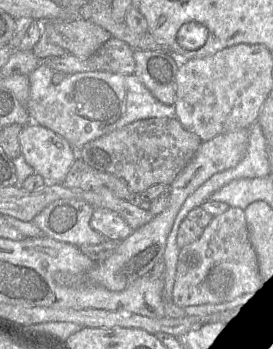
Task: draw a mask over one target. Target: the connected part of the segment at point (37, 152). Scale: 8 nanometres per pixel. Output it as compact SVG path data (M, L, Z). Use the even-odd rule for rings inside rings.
M33 121L22 126L19 144L27 164L43 177L47 186L63 184L77 158L77 152L65 138Z

